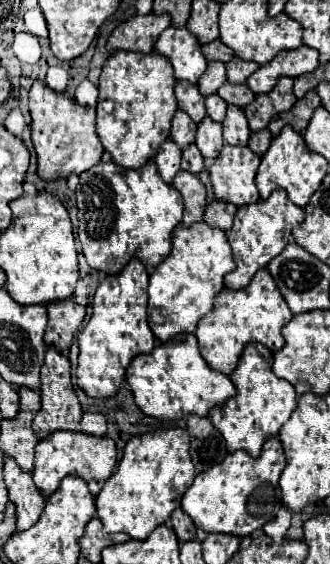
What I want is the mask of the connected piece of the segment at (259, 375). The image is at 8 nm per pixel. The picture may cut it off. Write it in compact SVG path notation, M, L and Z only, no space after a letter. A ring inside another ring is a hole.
M248 343L244 347L236 369L230 373L230 379L236 387L236 395L228 401L210 409L210 419L214 427L222 433L228 451L248 451L252 457L260 455L262 443L268 437L274 437L280 427L290 419L296 407L296 391L288 381L276 377L272 371L272 351L262 343Z

